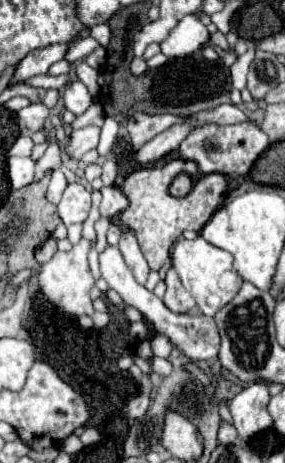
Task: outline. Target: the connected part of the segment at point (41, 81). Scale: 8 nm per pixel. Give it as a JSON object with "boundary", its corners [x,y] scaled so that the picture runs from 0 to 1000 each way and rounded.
{"boundary":[[[126,162],[98,175],[70,175],[84,184],[112,184],[112,188],[147,188],[147,192],[218,192],[239,179],[239,162],[204,162],[204,166],[175,166],[175,162]]]}

